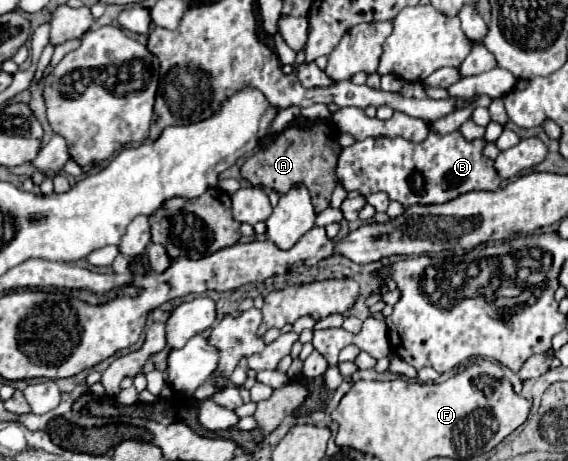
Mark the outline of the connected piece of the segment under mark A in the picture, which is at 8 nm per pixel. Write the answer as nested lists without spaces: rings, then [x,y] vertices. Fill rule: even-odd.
[[[316,124],[310,130],[304,130],[300,126],[290,126],[276,136],[272,146],[248,158],[240,168],[240,172],[252,186],[264,186],[268,190],[276,190],[278,194],[286,194],[292,186],[304,184],[312,196],[316,214],[320,214],[330,206],[332,192],[338,186],[336,164],[340,150],[342,148],[338,144],[338,130],[332,124],[330,130],[324,124]]]

